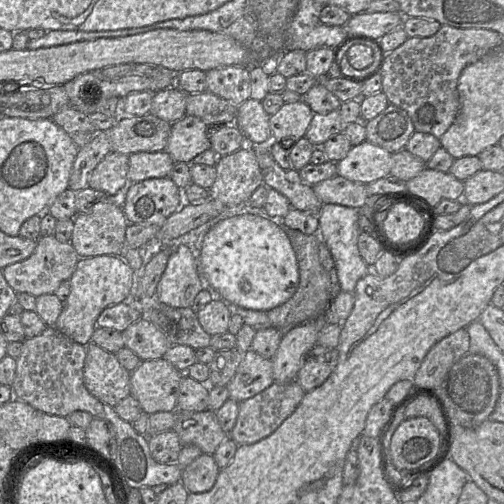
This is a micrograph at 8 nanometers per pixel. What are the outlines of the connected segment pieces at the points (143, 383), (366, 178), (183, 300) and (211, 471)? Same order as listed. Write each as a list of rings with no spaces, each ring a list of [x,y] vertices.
[[[163,358],[142,361],[130,374],[130,395],[147,414],[175,411],[182,376]]]
[[[364,141],[352,146],[346,157],[336,163],[337,175],[369,184],[390,175],[391,158],[388,150]]]
[[[184,245],[178,246],[167,262],[157,285],[155,298],[162,305],[191,308],[202,289],[191,250]]]
[[[202,453],[182,469],[180,482],[188,492],[206,492],[213,487],[219,470],[213,455]]]

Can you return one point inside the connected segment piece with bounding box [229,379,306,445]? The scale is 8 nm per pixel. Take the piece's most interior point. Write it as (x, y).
(259, 416)

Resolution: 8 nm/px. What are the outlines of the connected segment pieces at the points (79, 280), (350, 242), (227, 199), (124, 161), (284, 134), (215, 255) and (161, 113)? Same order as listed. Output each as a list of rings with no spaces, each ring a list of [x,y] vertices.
[[[120,256],[80,258],[69,279],[70,294],[54,327],[76,343],[87,346],[91,343],[101,312],[107,307],[129,301],[134,295],[134,273],[135,271]]]
[[[323,204],[318,214],[318,234],[333,256],[340,282],[340,291],[353,293],[358,280],[372,270],[372,267],[365,262],[358,249],[358,237],[360,234],[358,217],[358,209],[337,204]]]
[[[253,146],[218,156],[215,164],[216,179],[209,189],[209,198],[225,206],[247,203],[253,192],[263,185],[263,176]]]
[[[111,152],[92,171],[88,187],[120,197],[129,184],[128,169],[129,155]]]
[[[304,100],[284,103],[275,114],[269,117],[272,140],[291,139],[297,142],[305,137],[314,114]]]
[[[257,215],[217,221],[203,239],[201,264],[210,285],[231,307],[268,311],[289,300],[299,284],[297,258],[283,225]]]
[[[172,86],[153,95],[150,113],[169,122],[174,123],[186,115],[187,94],[177,86]]]

